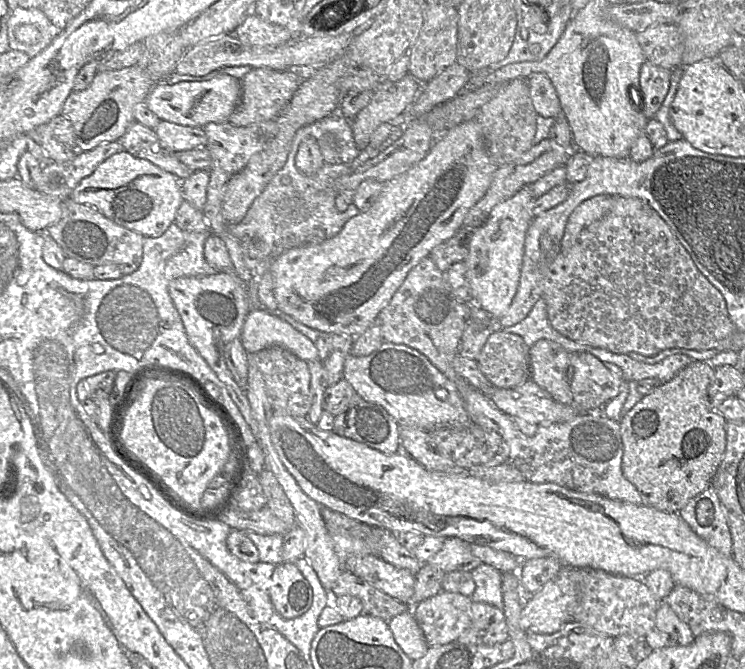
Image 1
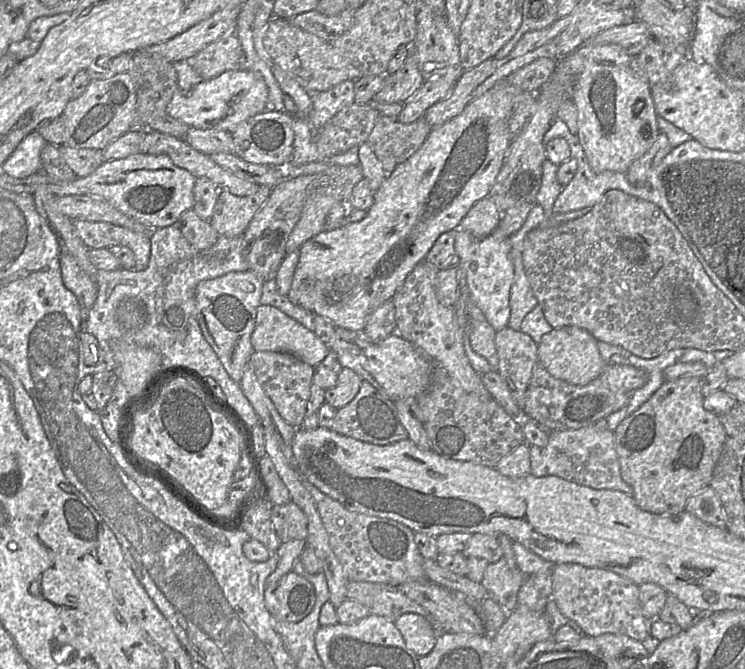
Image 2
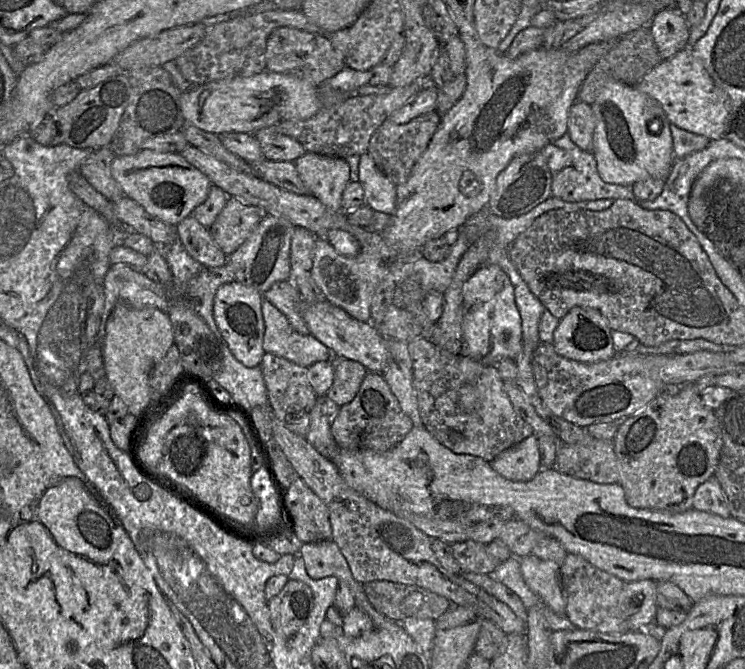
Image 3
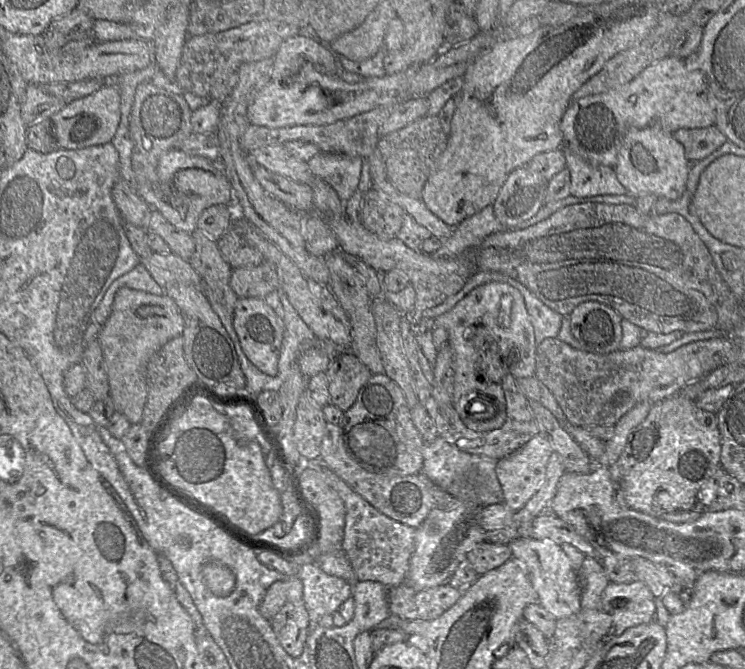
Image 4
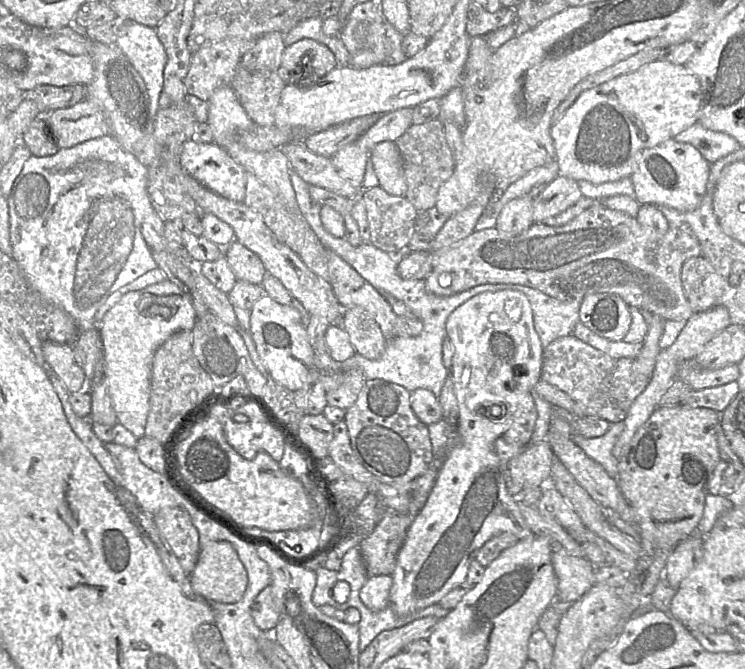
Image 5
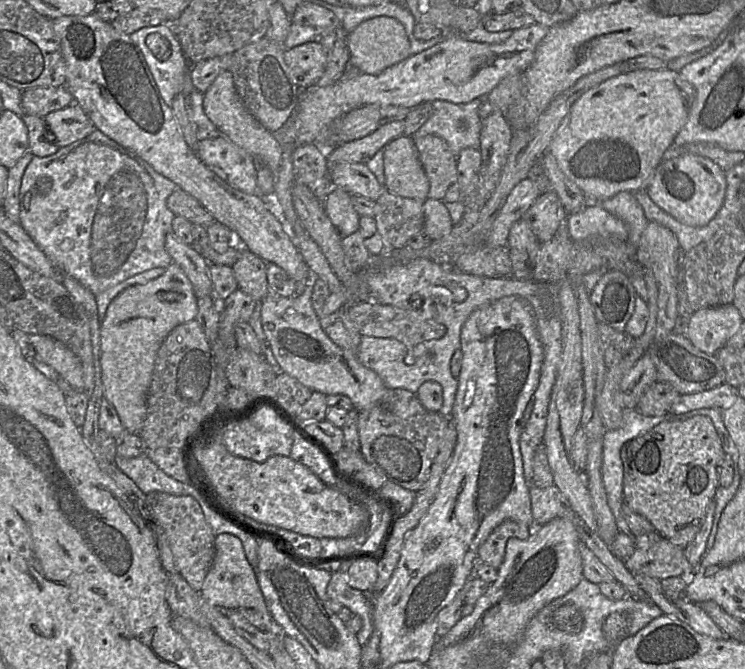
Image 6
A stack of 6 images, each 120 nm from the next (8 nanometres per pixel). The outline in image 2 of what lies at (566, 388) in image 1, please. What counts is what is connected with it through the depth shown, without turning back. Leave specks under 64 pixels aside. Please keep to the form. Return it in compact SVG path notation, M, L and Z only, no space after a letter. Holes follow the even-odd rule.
M577 326L554 328L543 335L538 344L538 361L553 377L575 386L585 386L598 378L607 365L600 355L598 341Z

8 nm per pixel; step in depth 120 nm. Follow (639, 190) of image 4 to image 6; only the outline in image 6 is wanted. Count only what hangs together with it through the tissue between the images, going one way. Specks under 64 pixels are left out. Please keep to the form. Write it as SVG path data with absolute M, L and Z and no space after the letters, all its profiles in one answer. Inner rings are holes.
M685 154L663 159L645 190L650 198L679 222L689 226L705 226L723 205L727 189L726 171L709 158Z

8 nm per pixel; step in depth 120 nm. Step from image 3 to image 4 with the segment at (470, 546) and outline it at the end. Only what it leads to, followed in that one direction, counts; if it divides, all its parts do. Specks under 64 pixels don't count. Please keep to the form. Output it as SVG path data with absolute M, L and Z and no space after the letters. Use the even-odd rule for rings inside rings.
M482 542L467 553L466 561L479 576L496 569L512 557L512 550L507 544Z

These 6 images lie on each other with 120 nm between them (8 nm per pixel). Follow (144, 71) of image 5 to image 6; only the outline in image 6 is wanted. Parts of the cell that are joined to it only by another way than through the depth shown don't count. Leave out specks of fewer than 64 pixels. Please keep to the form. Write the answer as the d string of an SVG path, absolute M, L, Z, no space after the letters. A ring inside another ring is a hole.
M176 21L173 22L173 24L170 24L170 26L158 25L144 27L130 34L131 40L141 50L144 56L144 59L151 71L151 74L158 87L161 97L169 106L171 106L173 98L183 90L185 78L189 75L189 62L186 59L180 41L176 36L174 29L175 24ZM151 34L159 34L166 43L165 47L168 50L170 49L170 55L167 55L168 58L166 58L165 60L161 60L157 56L153 55L152 52L146 46L145 40Z

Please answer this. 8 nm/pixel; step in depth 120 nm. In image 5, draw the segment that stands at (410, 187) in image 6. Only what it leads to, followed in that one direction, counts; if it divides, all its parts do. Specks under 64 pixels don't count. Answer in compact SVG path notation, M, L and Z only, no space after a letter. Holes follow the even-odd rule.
M395 142L378 143L369 157L379 180L379 186L390 195L405 197L407 184L403 173L403 161Z

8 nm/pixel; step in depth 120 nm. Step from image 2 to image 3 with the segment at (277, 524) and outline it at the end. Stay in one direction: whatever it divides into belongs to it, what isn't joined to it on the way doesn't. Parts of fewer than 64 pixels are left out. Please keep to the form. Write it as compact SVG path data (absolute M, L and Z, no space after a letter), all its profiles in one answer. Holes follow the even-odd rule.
M296 477L287 488L286 504L293 517L291 532L305 543L332 539L329 511L324 502Z

